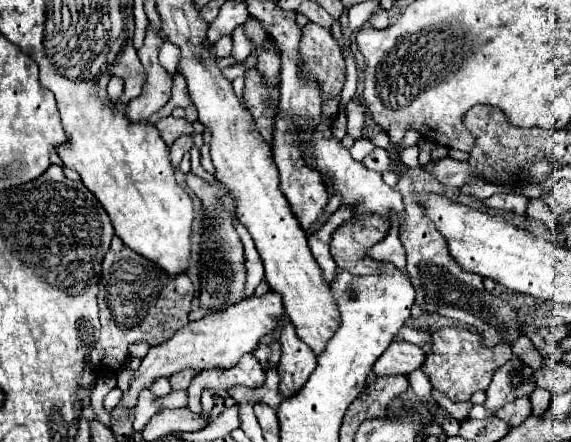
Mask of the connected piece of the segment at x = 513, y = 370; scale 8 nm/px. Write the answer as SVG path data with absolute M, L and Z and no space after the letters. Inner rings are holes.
M511 359L509 363L505 363L501 369L497 369L491 385L487 387L485 395L485 407L491 413L497 413L503 405L531 395L535 389L535 381L533 381L533 369L525 367L519 359Z

